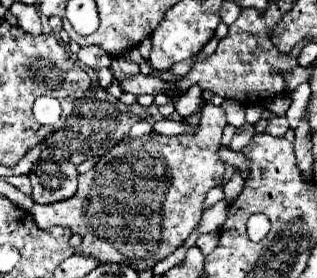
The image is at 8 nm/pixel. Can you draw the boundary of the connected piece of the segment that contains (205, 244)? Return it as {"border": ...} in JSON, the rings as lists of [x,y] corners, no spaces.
{"border":[[[207,233],[207,235],[201,235],[199,241],[197,241],[197,247],[203,251],[203,255],[209,255],[219,243],[219,233]]]}

